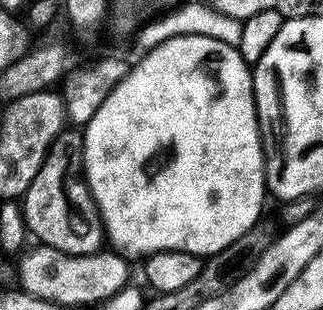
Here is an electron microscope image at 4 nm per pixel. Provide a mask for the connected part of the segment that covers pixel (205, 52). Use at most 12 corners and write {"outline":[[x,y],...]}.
{"outline":[[159,43],[84,126],[126,259],[212,255],[261,217],[253,74]]}

